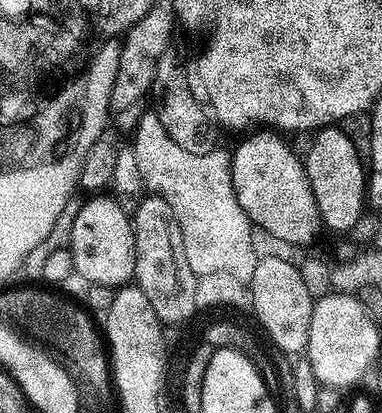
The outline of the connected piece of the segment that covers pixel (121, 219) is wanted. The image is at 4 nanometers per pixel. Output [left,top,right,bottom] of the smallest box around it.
[70,193,136,289]

